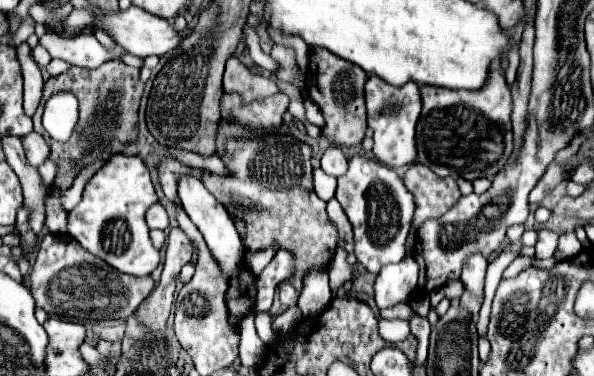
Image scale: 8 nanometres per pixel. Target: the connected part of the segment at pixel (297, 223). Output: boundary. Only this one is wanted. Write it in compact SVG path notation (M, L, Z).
M267 134L257 138L227 138L225 152L221 156L227 174L211 174L185 166L177 160L163 160L159 164L159 182L165 196L171 202L179 202L177 182L181 176L199 178L205 188L225 206L229 216L245 220L247 232L243 244L251 252L265 250L265 246L277 246L293 252L293 274L289 284L301 290L305 270L311 266L327 266L337 248L337 230L329 224L325 202L313 192L311 176L311 146L289 134Z

